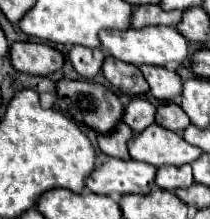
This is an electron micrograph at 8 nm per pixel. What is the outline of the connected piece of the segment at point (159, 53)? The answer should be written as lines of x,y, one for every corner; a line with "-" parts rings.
145,26
143,30
103,30
103,34
99,34
103,48
123,60
129,62
133,66
167,66
169,62
175,64
183,64
187,60
187,40
175,30
175,28
167,28
167,26

